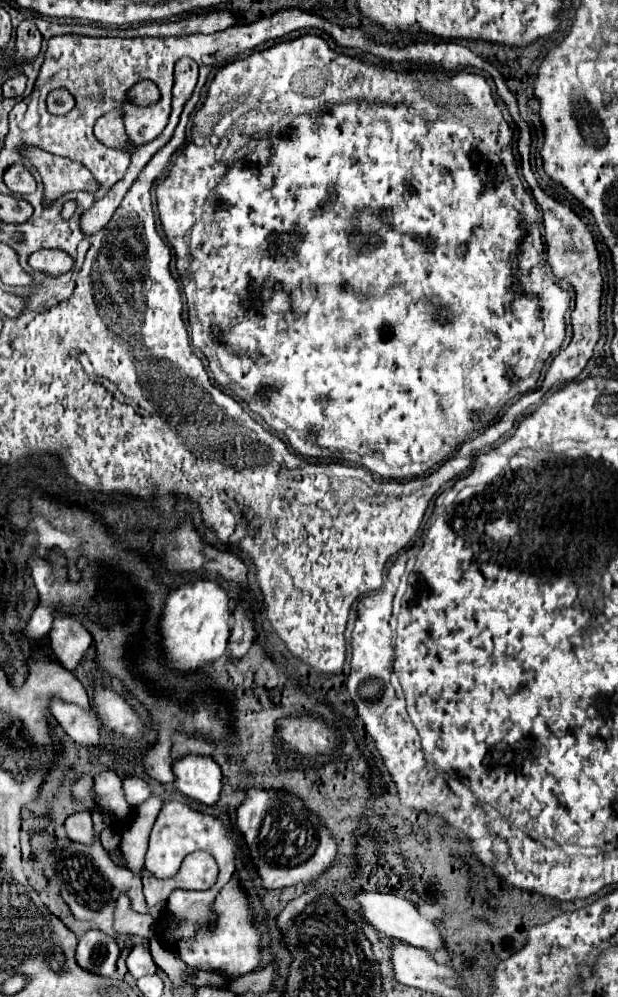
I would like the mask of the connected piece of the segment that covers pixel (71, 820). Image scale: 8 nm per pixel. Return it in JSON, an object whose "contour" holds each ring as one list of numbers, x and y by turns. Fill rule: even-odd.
{"contour":[[75,812,67,818,65,824,67,836,71,840,79,840,79,842,89,842,93,840,93,824,91,824,91,814,89,812]]}

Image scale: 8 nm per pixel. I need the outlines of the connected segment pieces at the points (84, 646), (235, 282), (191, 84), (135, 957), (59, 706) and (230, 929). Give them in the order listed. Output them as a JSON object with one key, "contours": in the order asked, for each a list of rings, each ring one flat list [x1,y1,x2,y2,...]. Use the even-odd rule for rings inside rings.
{"contours":[[[57,616,51,630,51,644,61,664,67,670,75,670,75,664,79,664,83,652,91,648,91,634,79,622]],[[305,34,295,40,285,40,267,50,253,52,249,58,235,60,235,62,223,66,215,74,215,78,209,86,207,100,203,102,203,106,199,108,199,112,193,118,191,144,179,152,169,176,157,186,159,220,161,220,163,232,167,236,167,242,173,248,175,258,177,258,175,266,177,266,177,274,181,278,183,292,187,298,193,346,199,348,205,354,205,358,209,360,209,370,211,370,215,382,221,384,223,388,229,388,235,396,239,396,251,412,255,412,257,416,261,416,267,422,267,426,271,426,277,432,283,432,299,454,311,456,311,458,323,458,323,460,347,460,353,464,361,464,371,474,377,474,381,478,421,476,435,464,451,458,457,452,457,448,463,444,463,438,467,442,473,436,483,434,493,424,495,416,503,410,505,402,507,404,513,402,517,396,525,394,527,390,531,390,537,384,549,356,559,351,565,340,565,312,569,308,567,286,561,286,557,282,551,268,547,274,547,256,543,252,541,238,539,238,539,214,537,214,531,193,524,187,517,174,519,170,517,170,515,154,513,154,513,134,515,132,513,132,511,124,503,118,483,74,475,74,475,72,443,74,437,70,419,70,419,80,417,80,417,72,405,74,405,72,395,72,391,68,381,70,375,66,367,66,367,64,359,62,357,58,337,54,335,50,331,50,327,46,327,42,323,38,319,38,315,34],[249,120,265,120,267,124,261,126,261,132,267,130,265,136,269,140,255,140,255,138,249,140]],[[181,58,175,64,175,84,173,84,173,98,183,98,183,90,193,94,197,84,197,64,189,58]],[[137,944,131,948,129,956,127,956,127,970,133,978,141,978,141,976,147,976,147,974,155,974,157,966,151,958,151,952,147,946,143,944]],[[53,702,51,714,56,722,59,722,59,726,65,730,65,734,71,736,77,744,81,744,89,752,87,756,93,758,91,748,95,748,99,742,99,724,97,724,95,712,91,712,91,716,87,716,81,708,77,708,73,704]],[[235,878,213,900,213,912,217,914,213,926,209,924,201,926,193,942,183,942,177,948,177,956,187,966,197,970,209,970,209,972,219,970,219,972,235,972,235,974,251,972,259,964,259,932,253,928,251,908]]]}

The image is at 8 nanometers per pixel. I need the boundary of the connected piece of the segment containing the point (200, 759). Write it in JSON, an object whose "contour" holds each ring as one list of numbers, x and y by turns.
{"contour":[[187,754,173,762,175,788,203,804,215,804,221,792,221,768,211,756]]}

